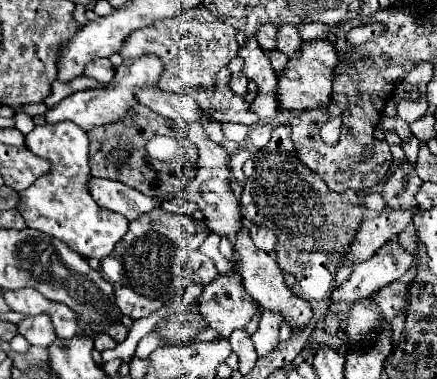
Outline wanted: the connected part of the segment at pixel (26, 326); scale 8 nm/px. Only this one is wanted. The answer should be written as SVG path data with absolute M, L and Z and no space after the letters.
M40 314L38 318L24 318L22 322L16 324L16 328L18 328L18 334L24 336L32 346L46 348L56 338L52 322L50 318L46 318L46 314Z

